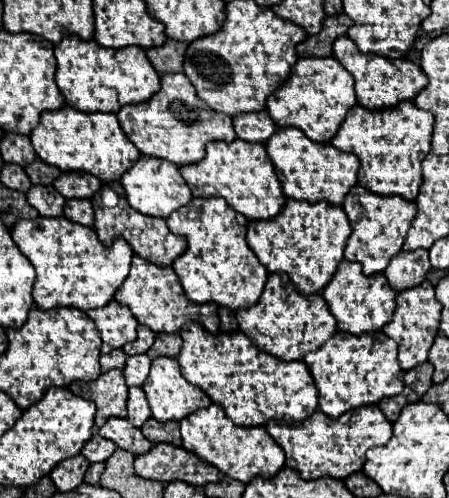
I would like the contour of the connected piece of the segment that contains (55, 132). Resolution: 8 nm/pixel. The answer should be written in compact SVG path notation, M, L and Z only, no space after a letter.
M63 106L41 114L39 126L29 134L31 144L41 160L61 168L63 172L81 170L97 176L101 182L119 180L141 156L135 144L125 136L117 114L113 112L77 112Z

